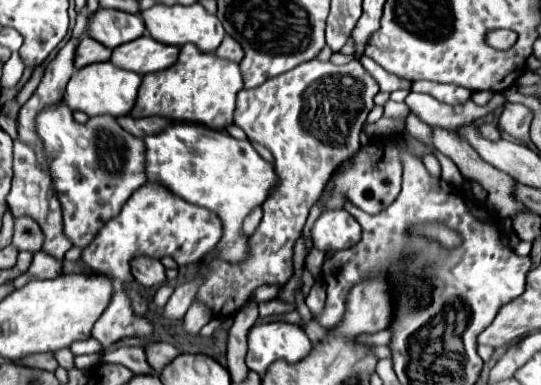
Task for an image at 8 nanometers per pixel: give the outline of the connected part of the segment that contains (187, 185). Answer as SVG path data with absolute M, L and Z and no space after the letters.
M173 124L161 134L145 136L147 180L163 184L183 200L213 210L223 222L223 238L213 252L221 260L241 262L249 248L247 238L239 234L245 216L261 206L279 178L273 164L265 162L249 140L235 140L229 132L205 128L203 124Z

